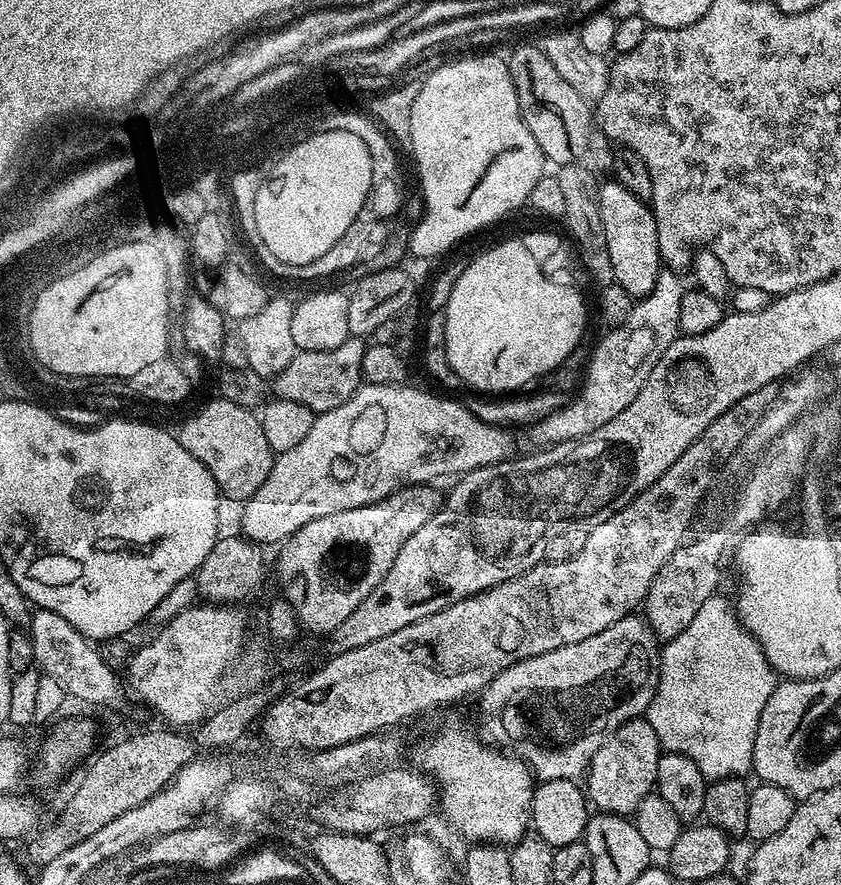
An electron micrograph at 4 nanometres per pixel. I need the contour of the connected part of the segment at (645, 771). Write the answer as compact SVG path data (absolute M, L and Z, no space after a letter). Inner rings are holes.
M647 718L627 720L618 726L618 730L614 730L614 734L598 746L594 758L588 763L586 796L591 807L602 812L613 812L615 816L631 817L638 802L653 795L661 755L658 734L654 734L654 726L650 726Z

